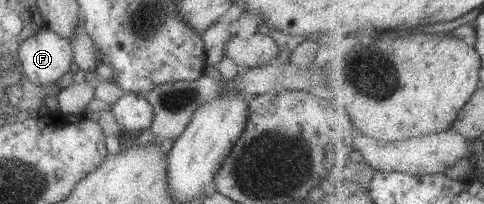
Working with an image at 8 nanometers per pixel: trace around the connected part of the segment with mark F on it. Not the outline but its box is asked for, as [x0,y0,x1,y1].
[17,28,72,84]

